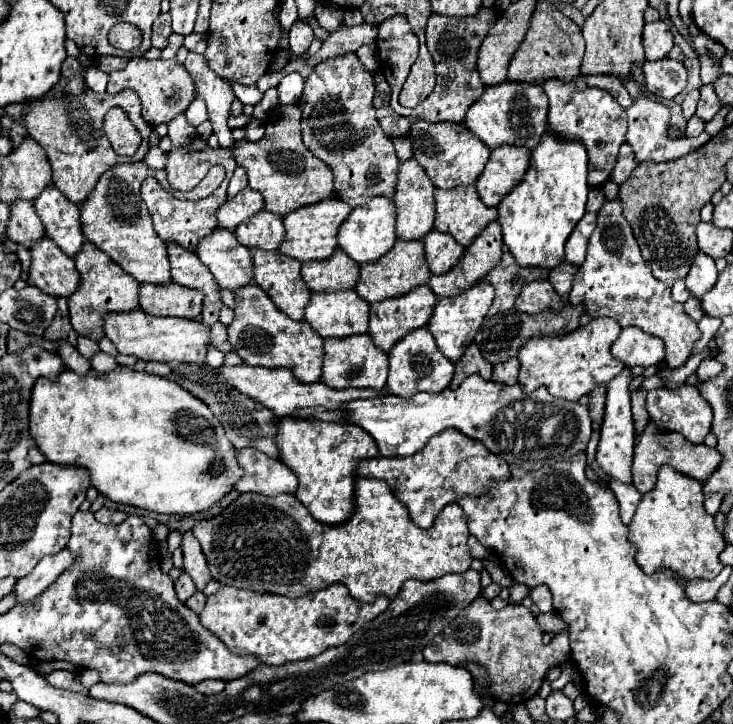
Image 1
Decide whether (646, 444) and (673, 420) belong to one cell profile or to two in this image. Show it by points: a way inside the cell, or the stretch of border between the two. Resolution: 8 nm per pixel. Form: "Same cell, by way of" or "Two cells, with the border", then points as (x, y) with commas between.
Two cells, with the border (649, 421), (658, 426), (658, 430), (677, 432), (683, 435), (687, 441), (696, 444), (703, 443)

